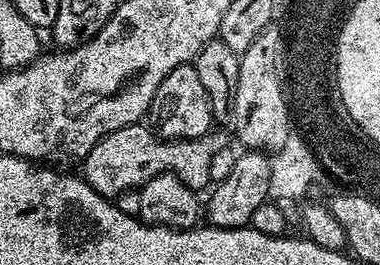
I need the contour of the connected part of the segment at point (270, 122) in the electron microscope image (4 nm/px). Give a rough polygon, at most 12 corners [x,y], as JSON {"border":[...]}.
{"border":[[270,26],[239,53],[230,124],[275,154],[290,131],[284,44]]}

